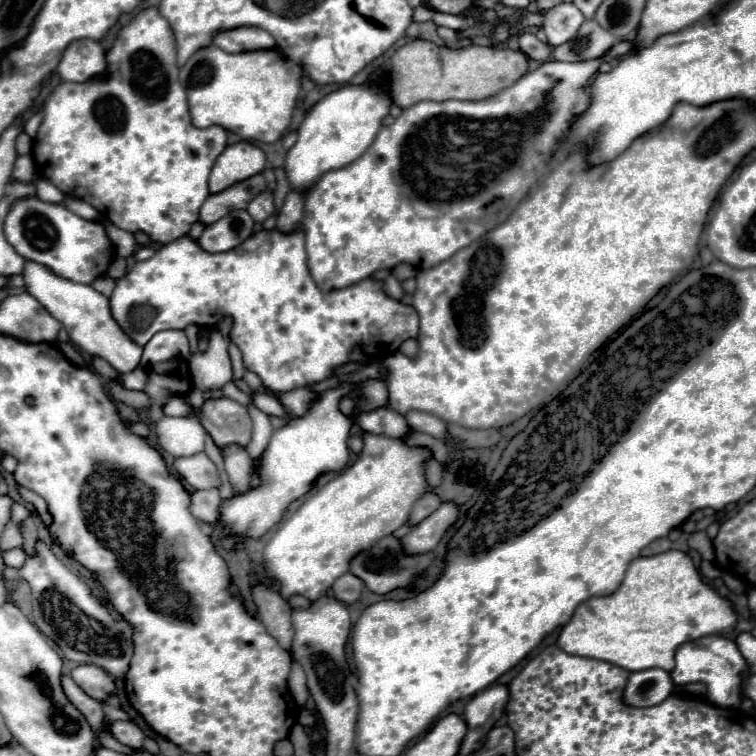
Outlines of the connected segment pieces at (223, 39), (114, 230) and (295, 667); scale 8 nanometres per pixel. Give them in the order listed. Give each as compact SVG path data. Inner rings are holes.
M239 26L231 30L221 30L213 36L213 44L225 52L245 52L253 48L277 46L273 36L257 26Z
M105 222L105 226L107 226L107 232L109 232L109 238L115 244L117 256L123 256L123 258L131 256L133 250L135 250L135 238L133 238L133 234L125 232L125 230L117 228L115 224L109 224L109 222Z
M295 660L291 664L291 674L289 674L289 692L299 706L305 706L305 702L309 698L309 690L305 686L305 672L303 672L301 664Z

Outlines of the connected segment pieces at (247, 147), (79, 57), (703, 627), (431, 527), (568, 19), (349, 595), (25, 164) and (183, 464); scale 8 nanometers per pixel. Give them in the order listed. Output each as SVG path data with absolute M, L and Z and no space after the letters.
M237 142L225 148L217 158L211 176L209 176L209 190L221 192L227 186L241 182L249 176L261 174L265 168L265 152L251 144L251 142Z
M75 40L71 42L59 64L57 74L69 82L87 82L105 70L105 50L95 40Z
M669 550L655 556L639 556L635 558L621 582L621 586L607 596L593 596L577 606L573 618L561 628L557 636L557 646L575 656L605 660L617 664L629 672L647 670L647 668L663 668L667 672L673 670L673 656L677 646L711 636L711 634L725 634L731 632L737 622L737 616L727 600L723 600L715 590L703 584L699 578L691 558L685 552Z
M443 502L441 508L433 512L433 516L425 518L407 536L401 538L401 542L405 544L405 552L423 554L435 550L435 546L441 542L447 530L457 522L457 518L459 518L459 504Z
M559 4L545 12L545 24L543 30L547 34L547 42L551 46L561 46L569 42L577 28L585 22L585 16L575 8L575 4Z
M349 572L345 576L339 576L335 580L335 584L331 586L335 598L341 600L341 602L345 602L345 604L353 604L359 598L361 588L363 588L363 582L357 580L357 576L353 576Z
M19 156L15 162L15 170L13 170L13 178L19 182L31 182L35 180L35 170L33 170L33 160L31 156Z
M199 452L189 458L177 458L173 468L193 490L213 490L221 486L217 466L209 460L205 452Z

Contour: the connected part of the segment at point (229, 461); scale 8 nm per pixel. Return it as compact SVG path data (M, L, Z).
M237 446L225 448L223 460L225 460L225 470L233 486L233 492L245 494L249 488L249 474L251 474L251 462L249 462L247 450L237 448Z

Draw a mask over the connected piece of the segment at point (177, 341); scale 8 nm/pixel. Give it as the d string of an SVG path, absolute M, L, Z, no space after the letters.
M181 330L157 332L157 336L153 336L153 340L149 340L149 344L145 344L143 350L145 352L141 358L141 366L145 366L145 368L149 368L151 364L157 364L157 362L167 362L177 356L187 359L190 353L188 338Z

